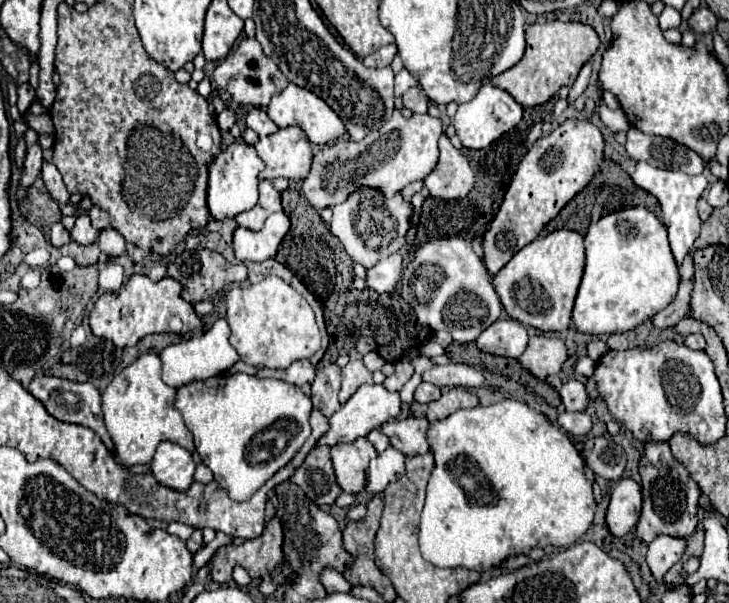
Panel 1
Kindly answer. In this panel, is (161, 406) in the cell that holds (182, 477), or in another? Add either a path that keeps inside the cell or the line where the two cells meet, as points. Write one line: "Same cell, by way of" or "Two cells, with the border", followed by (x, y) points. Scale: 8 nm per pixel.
Two cells, with the border (149, 466), (158, 445), (162, 441), (173, 441), (192, 452)

